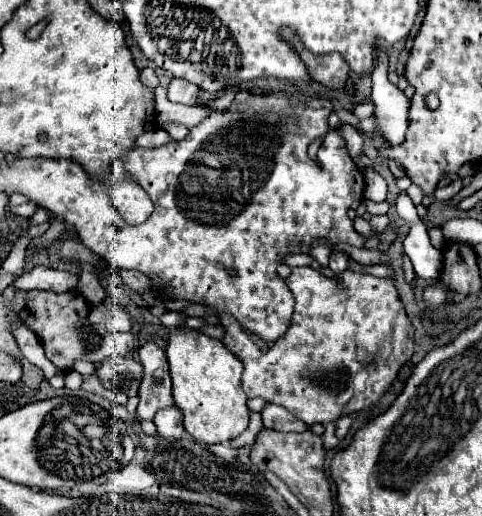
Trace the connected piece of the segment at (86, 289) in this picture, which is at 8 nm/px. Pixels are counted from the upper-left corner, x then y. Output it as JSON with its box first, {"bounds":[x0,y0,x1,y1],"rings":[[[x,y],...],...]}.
{"bounds":[79,264,107,304],"rings":[[[83,264],[81,268],[83,268],[83,272],[81,272],[81,278],[79,278],[79,294],[83,294],[87,298],[87,302],[91,302],[91,304],[103,302],[107,292],[99,284],[99,278],[93,272],[93,266],[91,264]]]}

